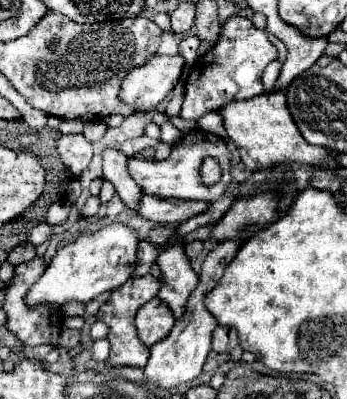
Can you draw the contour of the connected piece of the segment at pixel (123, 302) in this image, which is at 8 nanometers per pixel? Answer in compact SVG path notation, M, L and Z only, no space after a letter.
M150 273L148 275L142 275L142 277L130 277L122 287L114 289L108 297L108 301L100 307L98 311L98 319L100 321L106 321L108 327L110 327L110 335L108 335L108 341L112 343L112 351L110 351L110 357L108 357L108 363L110 365L138 365L138 367L144 367L148 357L150 357L150 349L144 347L142 341L136 341L138 335L136 335L136 325L134 325L134 317L136 317L136 311L148 303L150 299L156 297L156 289L158 289L158 279L154 279Z

